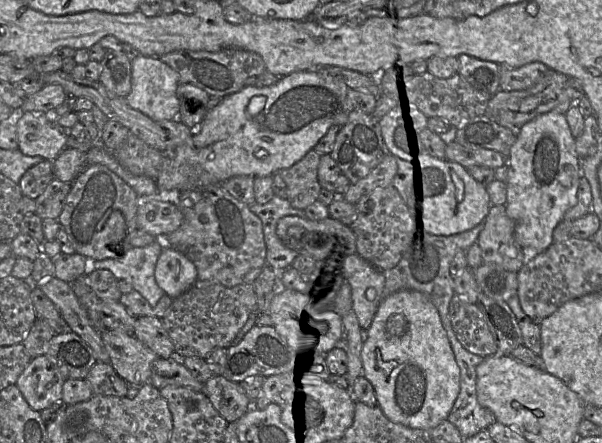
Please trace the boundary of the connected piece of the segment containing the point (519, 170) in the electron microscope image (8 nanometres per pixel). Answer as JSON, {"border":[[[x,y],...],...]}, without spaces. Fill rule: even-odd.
{"border":[[[548,112],[527,122],[511,148],[506,181],[506,213],[515,225],[514,238],[522,247],[545,251],[553,243],[553,230],[565,212],[576,204],[582,177],[578,155],[564,114]]]}

